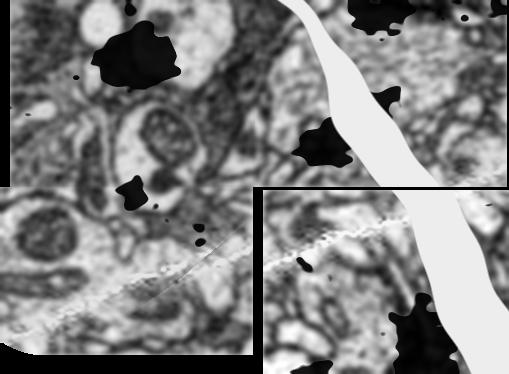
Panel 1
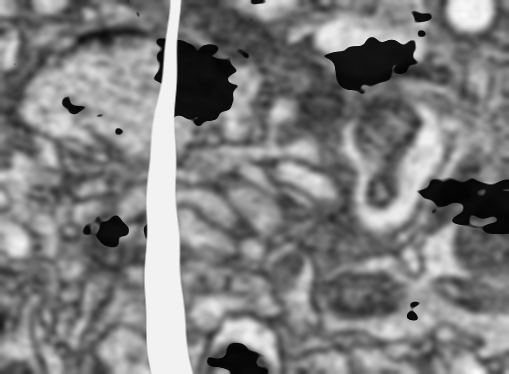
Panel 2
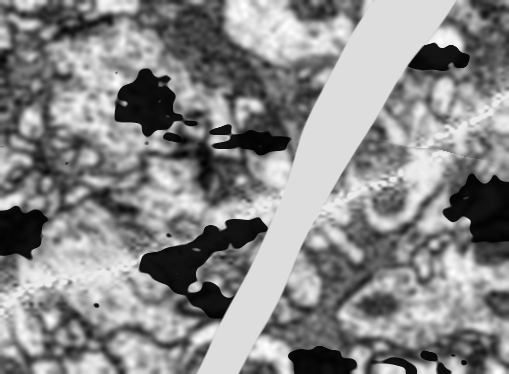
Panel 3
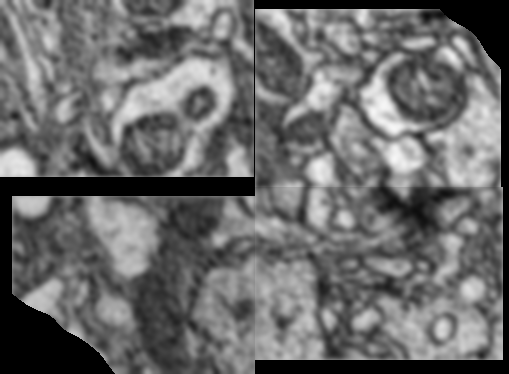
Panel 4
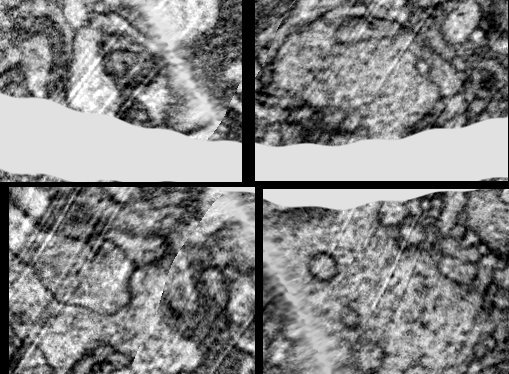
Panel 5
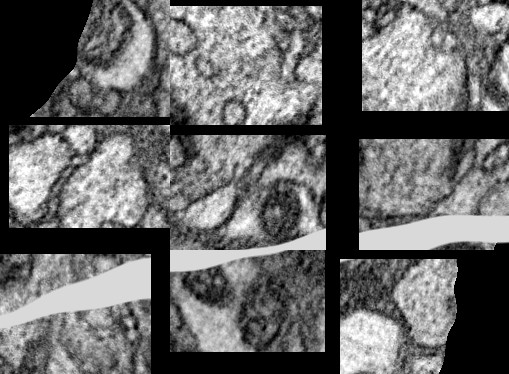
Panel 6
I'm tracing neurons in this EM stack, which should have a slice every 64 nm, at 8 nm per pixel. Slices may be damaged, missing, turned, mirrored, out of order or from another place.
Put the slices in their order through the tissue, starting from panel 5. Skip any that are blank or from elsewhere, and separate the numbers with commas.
5, 6, 3, 1, 2, 4

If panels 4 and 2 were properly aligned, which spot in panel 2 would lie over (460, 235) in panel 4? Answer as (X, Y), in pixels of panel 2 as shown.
(70, 280)

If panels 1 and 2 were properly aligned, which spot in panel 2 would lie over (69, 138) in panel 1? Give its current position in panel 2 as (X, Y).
(501, 134)

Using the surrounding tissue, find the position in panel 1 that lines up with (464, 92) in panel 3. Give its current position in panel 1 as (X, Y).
(71, 67)

